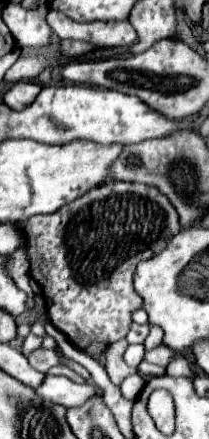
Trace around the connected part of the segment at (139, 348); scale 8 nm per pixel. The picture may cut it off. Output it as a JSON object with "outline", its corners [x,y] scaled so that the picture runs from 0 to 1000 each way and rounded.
{"outline":[[[641,784],[641,788],[612,788],[603,793],[603,806],[593,806],[593,825],[632,838],[660,838],[660,829],[689,820],[689,788],[679,784]]]}

